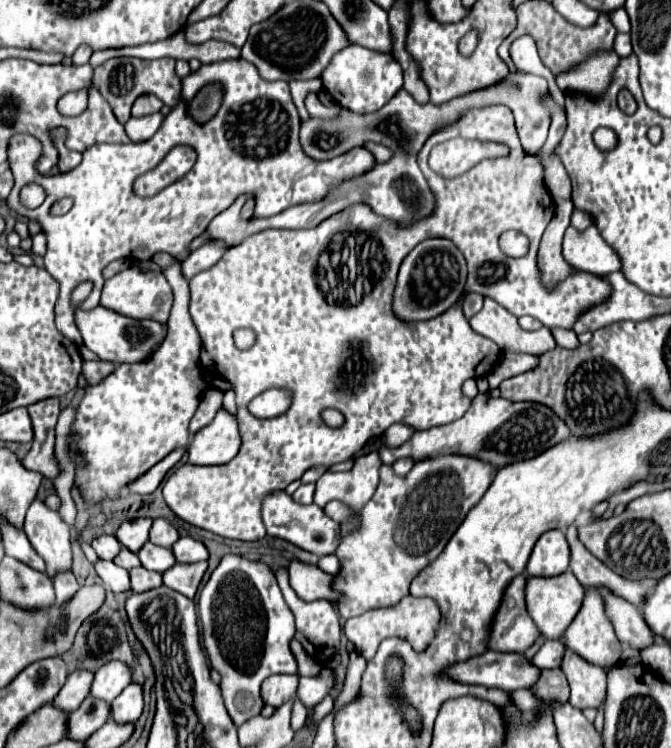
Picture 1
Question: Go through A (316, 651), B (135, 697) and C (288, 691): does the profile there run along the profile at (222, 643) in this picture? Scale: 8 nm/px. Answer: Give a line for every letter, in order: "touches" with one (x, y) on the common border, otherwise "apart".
A: touches (286, 603)
B: apart
C: touches (268, 677)

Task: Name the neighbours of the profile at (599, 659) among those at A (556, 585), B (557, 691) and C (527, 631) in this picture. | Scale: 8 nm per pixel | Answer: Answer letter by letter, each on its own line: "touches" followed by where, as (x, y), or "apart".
A: touches (575, 614)
B: apart
C: apart

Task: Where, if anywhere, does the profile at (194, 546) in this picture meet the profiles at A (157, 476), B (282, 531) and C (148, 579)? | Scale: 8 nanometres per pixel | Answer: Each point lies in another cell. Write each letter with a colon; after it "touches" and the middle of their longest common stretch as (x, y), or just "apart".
A: apart
B: apart
C: apart

